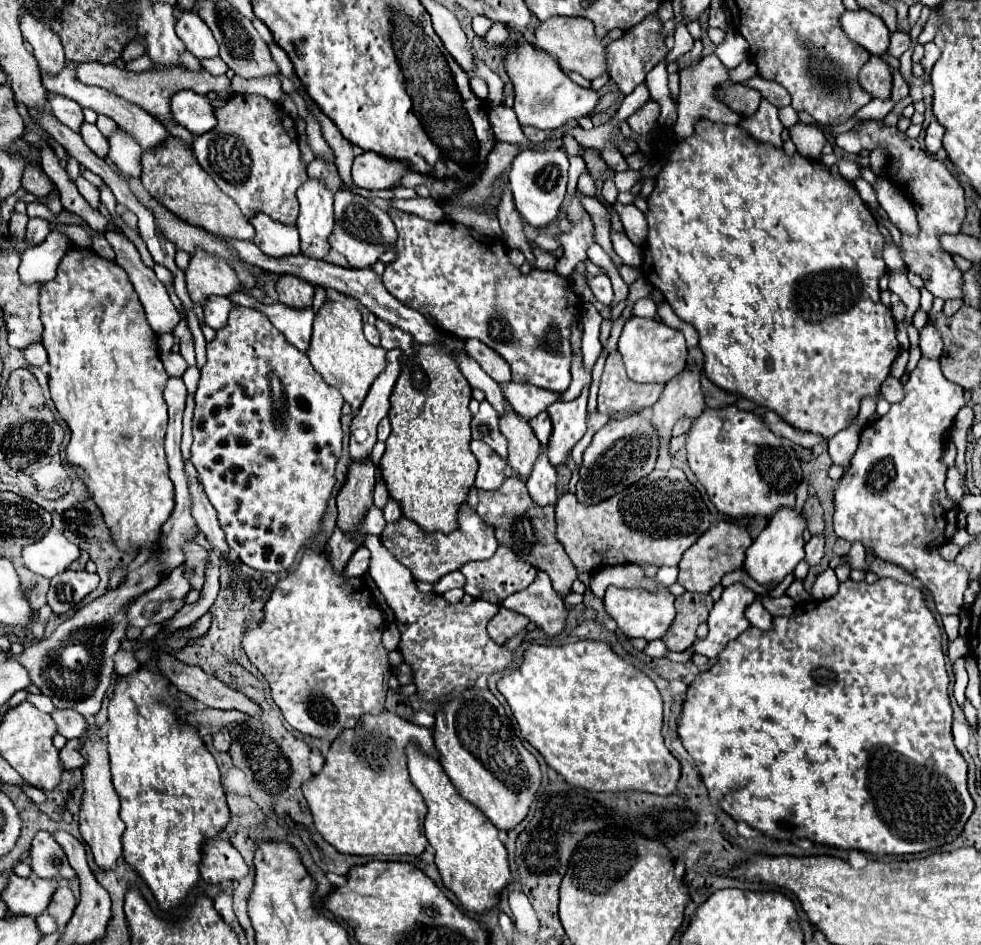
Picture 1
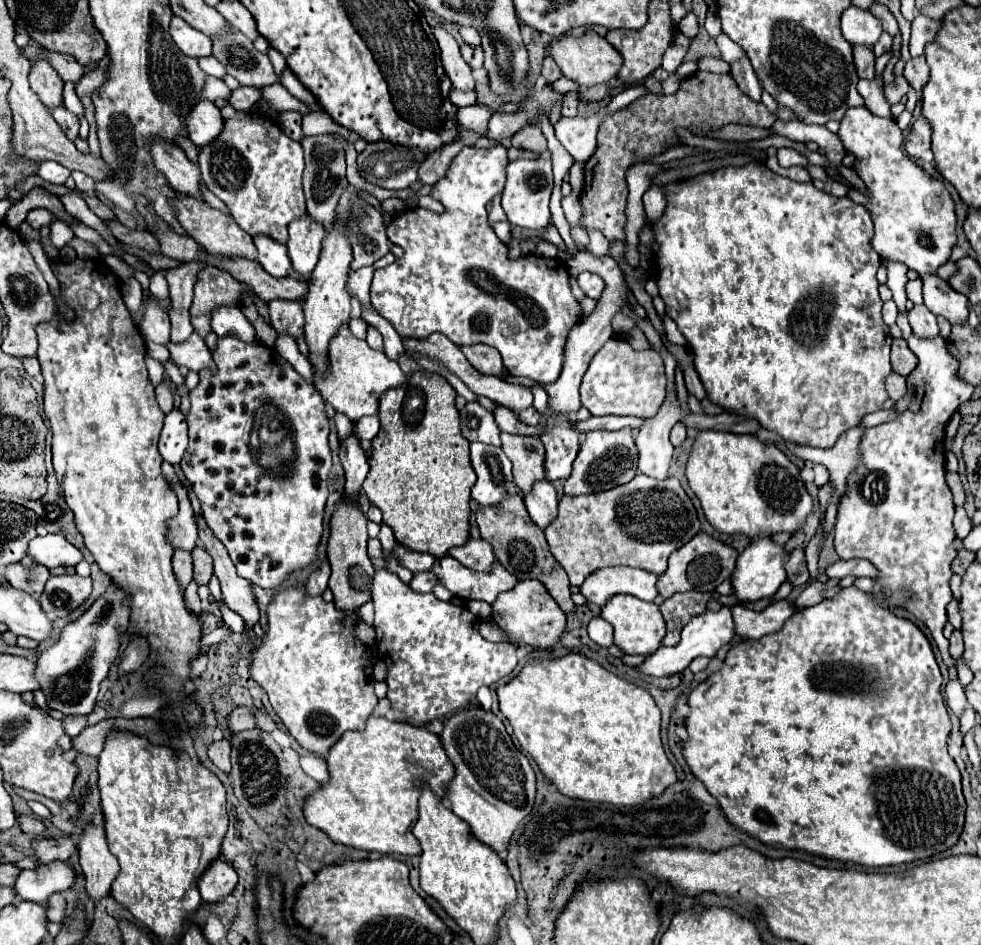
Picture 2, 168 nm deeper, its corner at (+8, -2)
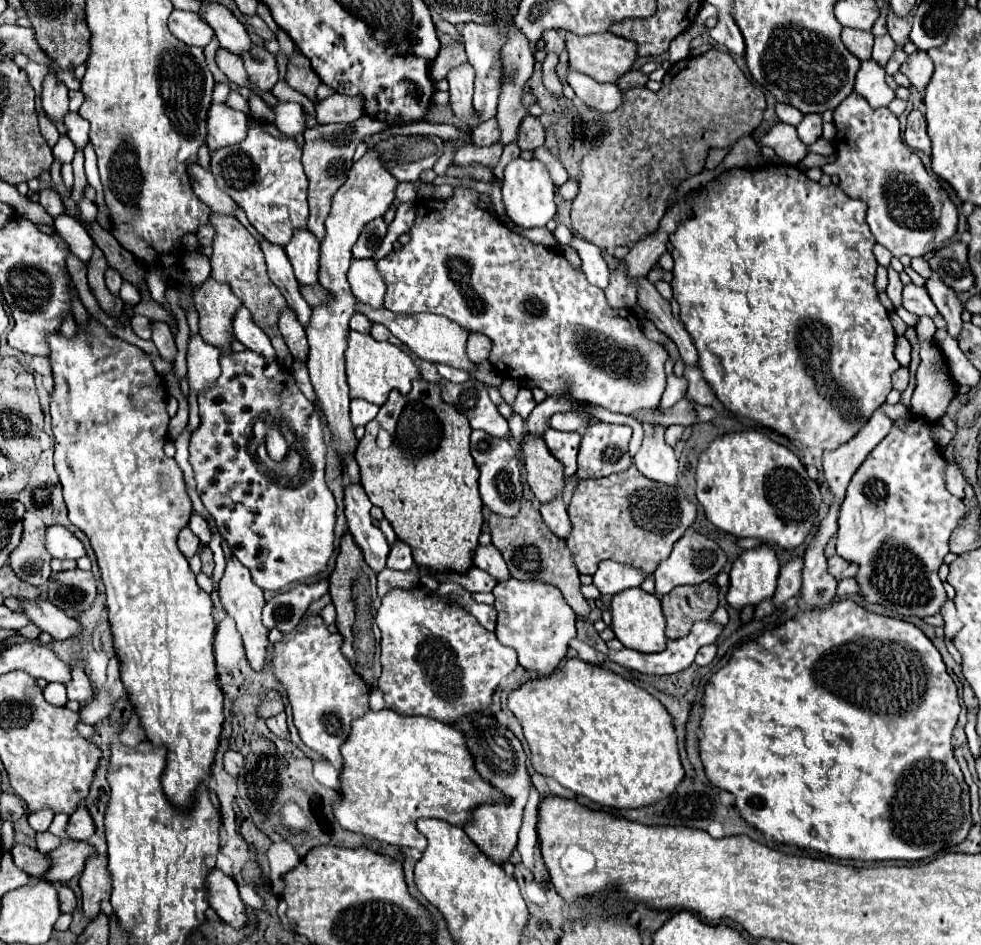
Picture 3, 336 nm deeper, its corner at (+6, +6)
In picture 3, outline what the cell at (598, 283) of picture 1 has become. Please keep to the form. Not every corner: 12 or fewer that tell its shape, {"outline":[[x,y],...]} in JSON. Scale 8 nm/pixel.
{"outline":[[580,237],[572,247],[582,259],[586,279],[606,289],[610,269],[602,251]]}

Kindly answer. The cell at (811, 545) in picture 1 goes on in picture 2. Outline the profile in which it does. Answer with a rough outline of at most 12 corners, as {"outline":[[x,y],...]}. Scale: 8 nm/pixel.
{"outline":[[798,547],[786,561],[788,579],[794,587],[810,575],[804,549]]}

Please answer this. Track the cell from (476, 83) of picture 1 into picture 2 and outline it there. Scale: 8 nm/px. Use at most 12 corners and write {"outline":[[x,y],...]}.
{"outline":[[452,91],[450,101],[458,107],[474,105],[476,91]]}

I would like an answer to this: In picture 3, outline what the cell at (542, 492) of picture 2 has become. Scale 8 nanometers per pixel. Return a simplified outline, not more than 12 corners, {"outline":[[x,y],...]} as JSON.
{"outline":[[562,497],[540,507],[550,531],[566,539],[570,519]]}

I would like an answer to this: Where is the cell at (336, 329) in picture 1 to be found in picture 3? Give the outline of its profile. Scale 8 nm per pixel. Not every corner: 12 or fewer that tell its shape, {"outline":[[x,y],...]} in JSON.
{"outline":[[348,333],[350,397],[384,405],[420,369],[372,335]]}

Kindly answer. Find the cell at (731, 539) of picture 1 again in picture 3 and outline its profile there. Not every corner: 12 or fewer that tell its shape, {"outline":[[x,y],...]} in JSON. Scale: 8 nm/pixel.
{"outline":[[688,529],[654,571],[656,595],[712,581],[718,543]]}

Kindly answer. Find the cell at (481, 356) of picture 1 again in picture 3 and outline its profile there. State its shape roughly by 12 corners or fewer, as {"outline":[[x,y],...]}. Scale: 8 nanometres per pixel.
{"outline":[[470,333],[466,355],[472,363],[488,359],[492,341]]}

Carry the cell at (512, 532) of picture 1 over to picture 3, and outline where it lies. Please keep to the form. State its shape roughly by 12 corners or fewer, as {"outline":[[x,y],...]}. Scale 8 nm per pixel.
{"outline":[[530,501],[490,515],[492,545],[518,581],[558,587],[588,617],[580,573],[564,539]]}

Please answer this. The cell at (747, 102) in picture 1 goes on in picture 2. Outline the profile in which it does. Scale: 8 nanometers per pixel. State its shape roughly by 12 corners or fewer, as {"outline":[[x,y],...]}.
{"outline":[[696,71],[604,119],[584,229],[624,239],[626,169],[692,133],[776,117],[732,75]]}

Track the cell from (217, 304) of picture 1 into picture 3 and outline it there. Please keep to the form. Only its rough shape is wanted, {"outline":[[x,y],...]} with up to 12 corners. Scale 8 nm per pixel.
{"outline":[[240,307],[234,335],[250,351],[276,359],[268,335],[254,325],[250,311]]}

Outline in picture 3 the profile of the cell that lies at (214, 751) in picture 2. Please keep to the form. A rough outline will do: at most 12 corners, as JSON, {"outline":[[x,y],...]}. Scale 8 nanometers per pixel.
{"outline":[[238,751],[224,755],[224,769],[238,777],[244,769],[244,757]]}

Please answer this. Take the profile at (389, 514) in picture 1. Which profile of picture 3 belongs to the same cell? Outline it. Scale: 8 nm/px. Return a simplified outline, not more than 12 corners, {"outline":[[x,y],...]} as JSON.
{"outline":[[396,541],[390,547],[388,567],[406,571],[414,567],[412,551]]}

